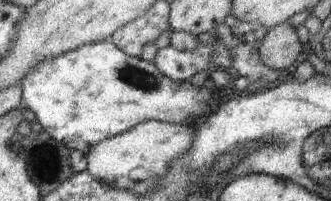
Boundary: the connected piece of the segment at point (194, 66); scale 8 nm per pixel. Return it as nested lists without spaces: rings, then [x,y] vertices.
[[[198,42],[194,51],[178,51],[173,45],[168,45],[162,49],[157,49],[153,58],[154,65],[169,78],[174,81],[189,81],[191,76],[201,72],[201,70],[211,70],[214,68],[210,64],[210,56],[217,46],[205,46]]]

